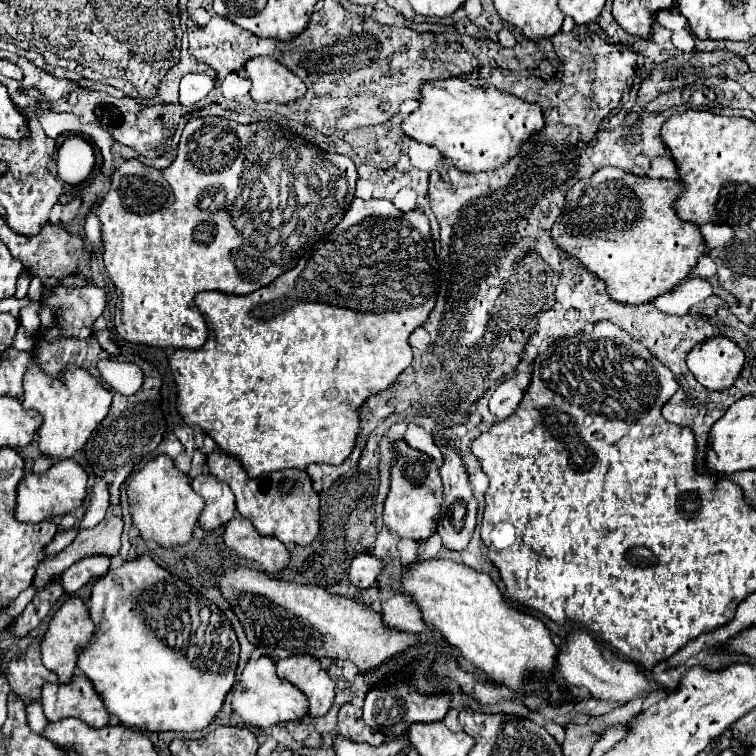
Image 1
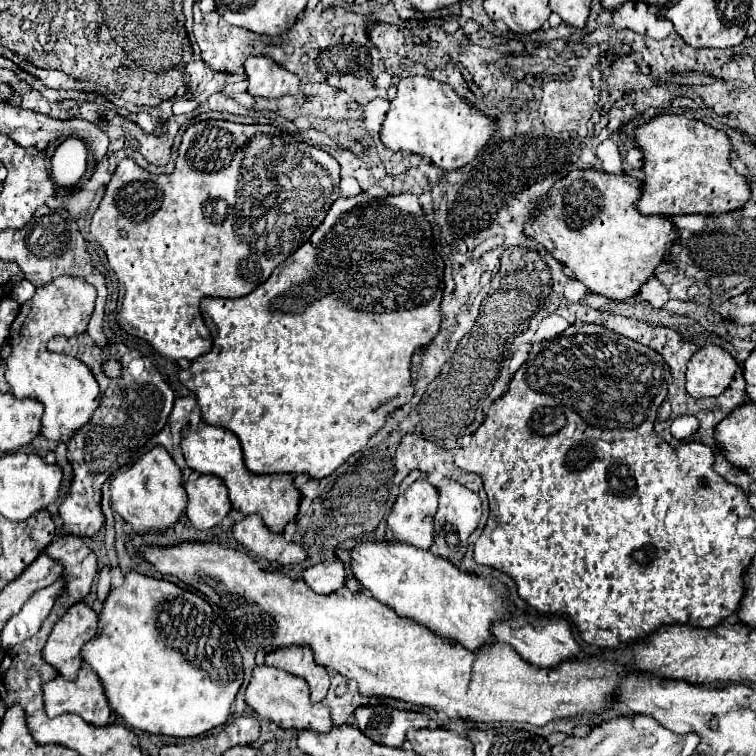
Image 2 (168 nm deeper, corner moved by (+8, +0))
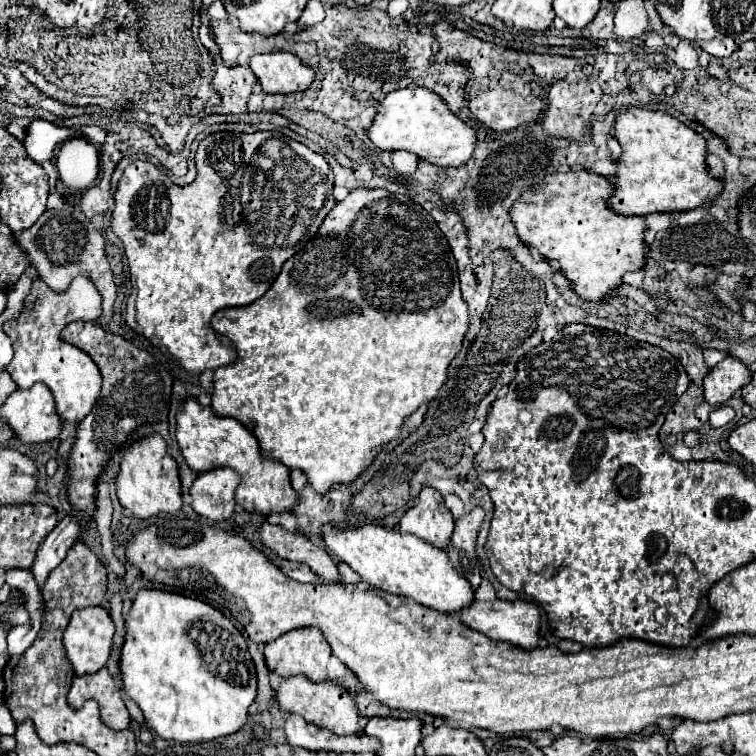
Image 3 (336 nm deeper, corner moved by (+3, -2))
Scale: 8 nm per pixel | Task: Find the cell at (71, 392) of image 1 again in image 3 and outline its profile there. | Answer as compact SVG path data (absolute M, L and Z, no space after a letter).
M86 276L74 278L66 292L54 292L40 278L36 278L32 284L32 292L28 294L24 304L24 312L16 320L4 324L4 332L10 336L14 346L14 358L8 364L6 372L18 384L18 388L30 388L36 382L44 382L54 394L60 420L78 424L88 416L98 400L102 376L88 354L60 340L60 330L74 320L98 320L102 312L102 296Z

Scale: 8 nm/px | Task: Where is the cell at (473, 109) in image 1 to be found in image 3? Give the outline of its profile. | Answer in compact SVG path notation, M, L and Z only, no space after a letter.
M428 88L392 90L380 102L376 118L368 128L368 138L380 150L408 150L418 154L422 160L442 168L462 166L470 160L478 146L476 132L466 122L462 122L436 92Z

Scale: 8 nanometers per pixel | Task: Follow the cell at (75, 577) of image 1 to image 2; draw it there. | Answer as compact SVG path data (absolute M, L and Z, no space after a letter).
M55 582L49 588L41 588L29 596L29 600L23 604L19 614L15 614L5 624L5 628L1 632L3 648L11 648L23 640L31 638L41 628L45 616L51 612L51 608L59 596L59 588L63 588L63 584Z

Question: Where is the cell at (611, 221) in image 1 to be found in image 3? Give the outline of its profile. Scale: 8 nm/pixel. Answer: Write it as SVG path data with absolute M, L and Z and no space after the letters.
M592 172L552 174L538 186L526 190L512 206L512 222L518 238L536 248L546 260L556 260L576 294L584 300L600 302L618 286L626 272L638 272L646 264L646 222L642 216L614 214L608 198L614 184Z

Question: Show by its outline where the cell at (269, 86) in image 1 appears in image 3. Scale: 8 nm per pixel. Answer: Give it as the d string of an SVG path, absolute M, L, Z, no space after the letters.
M290 52L256 54L250 60L250 68L268 94L302 92L314 82L314 70Z

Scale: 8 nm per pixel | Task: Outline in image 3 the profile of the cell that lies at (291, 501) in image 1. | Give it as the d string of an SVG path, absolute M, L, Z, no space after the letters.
M188 398L178 410L178 446L188 466L202 474L212 468L232 468L240 476L236 488L236 504L246 512L272 514L272 512L292 512L298 504L298 494L290 484L290 468L282 462L268 460L260 454L256 438L234 418L218 418L210 406L200 406L194 398Z

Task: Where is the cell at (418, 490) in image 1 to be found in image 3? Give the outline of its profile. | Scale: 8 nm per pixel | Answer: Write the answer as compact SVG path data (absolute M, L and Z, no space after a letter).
M424 486L418 494L418 502L400 518L400 532L410 532L424 542L446 548L454 530L454 518L444 506L442 494Z

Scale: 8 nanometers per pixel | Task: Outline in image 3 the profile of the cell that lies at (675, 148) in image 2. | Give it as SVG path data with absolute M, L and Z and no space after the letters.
M630 108L624 114L616 118L614 124L614 136L622 146L622 156L616 162L618 164L618 182L614 184L614 196L610 198L610 208L614 208L618 214L624 216L646 216L652 212L686 212L694 210L706 202L712 202L720 190L724 190L724 180L716 178L708 172L706 156L708 156L708 144L706 138L698 132L692 132L686 124L682 124L678 118L666 114L666 112L652 112L652 110L640 110Z

